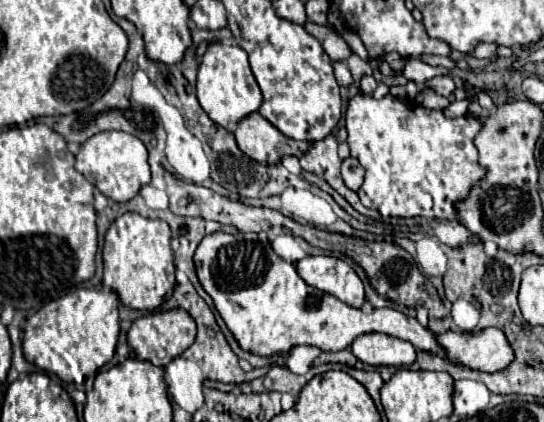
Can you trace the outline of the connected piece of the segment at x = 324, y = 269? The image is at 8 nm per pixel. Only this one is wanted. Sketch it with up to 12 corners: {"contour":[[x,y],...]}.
{"contour":[[304,257],[298,275],[350,307],[364,285],[338,257]]}

